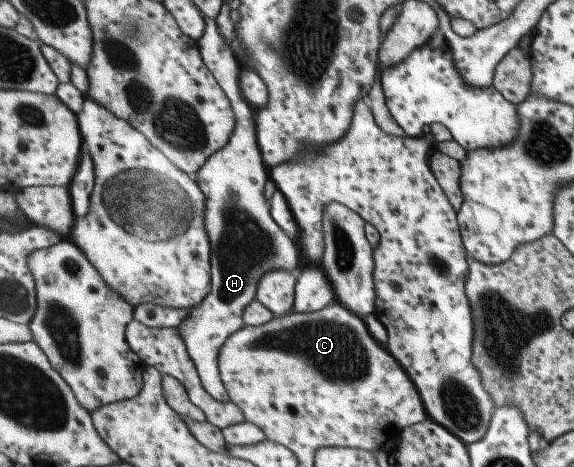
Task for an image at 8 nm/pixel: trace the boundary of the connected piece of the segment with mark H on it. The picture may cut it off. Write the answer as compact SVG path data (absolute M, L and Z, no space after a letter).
M206 18L207 31L203 38L199 39L199 46L202 50L204 61L208 69L216 76L216 79L223 86L227 96L231 99L231 104L237 117L235 131L231 140L218 152L209 157L209 160L197 173L197 182L200 189L207 197L207 232L212 245L211 253L211 292L198 307L191 310L188 316L178 327L180 335L186 342L189 353L195 361L199 371L200 379L203 381L208 393L211 393L218 401L230 402L230 396L224 385L221 369L219 366L219 351L224 342L245 326L243 313L254 300L257 299L257 291L261 279L276 269L282 269L290 273L297 273L300 265L300 254L302 249L289 234L280 227L271 212L271 205L268 205L264 185L270 179L270 168L263 158L262 150L259 146L258 129L255 121L256 109L250 105L244 97L239 77L241 76L242 63L236 57L234 47L228 43L221 34L217 20Z

